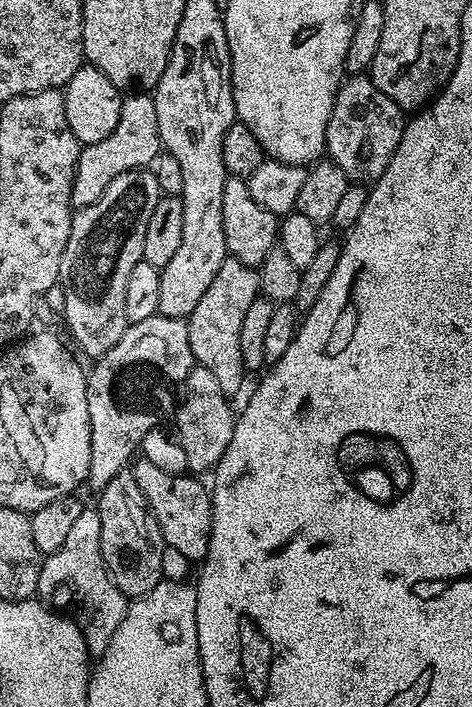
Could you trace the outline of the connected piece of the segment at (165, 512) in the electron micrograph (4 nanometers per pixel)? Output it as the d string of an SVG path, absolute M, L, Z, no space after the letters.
M143 458L137 459L131 465L130 471L134 482L138 482L138 490L142 490L148 511L162 530L165 545L186 554L190 562L203 561L210 542L212 525L212 493L206 487L205 481L203 484L200 481L203 479L192 474L166 474L166 470L158 470L154 462Z

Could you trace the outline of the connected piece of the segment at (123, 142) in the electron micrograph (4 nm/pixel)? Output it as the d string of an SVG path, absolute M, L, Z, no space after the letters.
M136 90L125 95L120 101L118 126L110 130L102 142L83 145L80 149L78 166L74 174L72 186L72 202L77 209L90 206L106 194L106 186L118 178L118 174L126 174L135 168L148 168L152 159L162 150L158 134L158 110L154 110L151 95L144 90Z

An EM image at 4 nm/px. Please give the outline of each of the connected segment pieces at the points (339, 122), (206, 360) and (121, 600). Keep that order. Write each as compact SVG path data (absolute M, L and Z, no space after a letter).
M352 74L341 83L334 98L334 106L330 110L330 118L326 126L327 159L333 160L340 169L347 174L352 182L375 182L386 170L390 158L398 150L398 142L402 142L405 113L374 82L364 74Z
M227 256L218 274L214 274L214 282L210 282L206 294L202 294L198 306L194 306L187 319L193 361L218 378L218 386L222 386L229 398L235 397L235 392L244 384L246 369L242 362L242 321L250 302L259 296L259 271L238 262L238 258Z
M85 506L68 531L66 542L43 557L36 583L36 596L49 608L59 610L75 620L89 653L96 658L104 653L106 646L110 646L110 638L114 638L114 630L118 630L129 606L129 601L116 589L104 565L100 549L101 534L99 511L95 507Z

